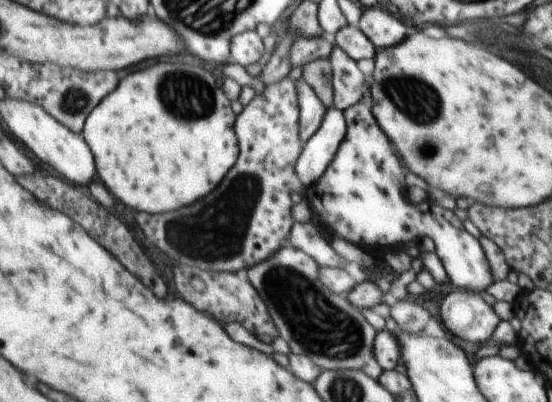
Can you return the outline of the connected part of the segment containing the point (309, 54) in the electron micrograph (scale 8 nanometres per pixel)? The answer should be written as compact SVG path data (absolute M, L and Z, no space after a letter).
M324 33L318 37L301 37L297 39L288 55L292 60L292 67L301 65L303 68L311 61L331 58L334 48L331 36L328 37Z

